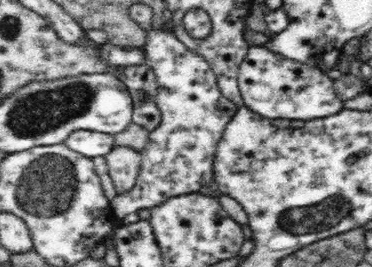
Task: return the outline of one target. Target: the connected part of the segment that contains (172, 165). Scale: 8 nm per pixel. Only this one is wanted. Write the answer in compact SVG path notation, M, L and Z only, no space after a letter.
M154 29L150 31L143 48L146 53L146 64L154 71L156 81L158 81L158 92L154 96L154 101L160 109L161 121L152 132L149 132L148 144L140 152L141 168L135 185L130 192L116 194L110 201L111 210L118 219L137 212L141 208L151 209L160 206L173 196L198 193L204 184L211 182L214 176L213 160L218 141L222 138L227 124L233 119L234 113L239 107L222 96L216 82L215 72L212 72L209 62L178 41L178 37L172 30L163 32L163 30Z

